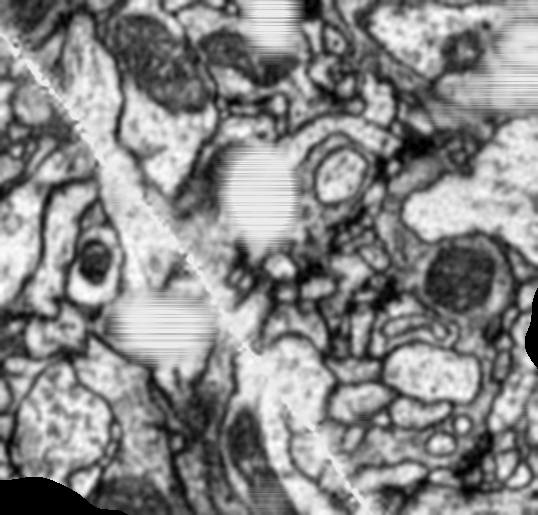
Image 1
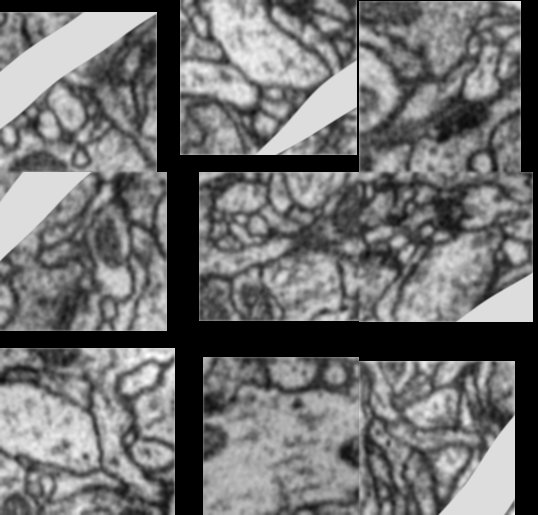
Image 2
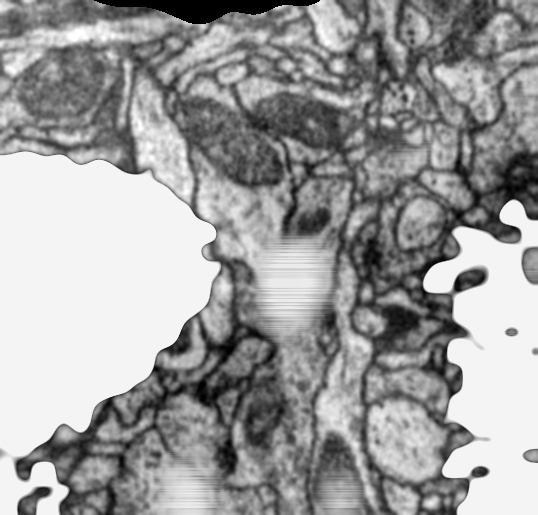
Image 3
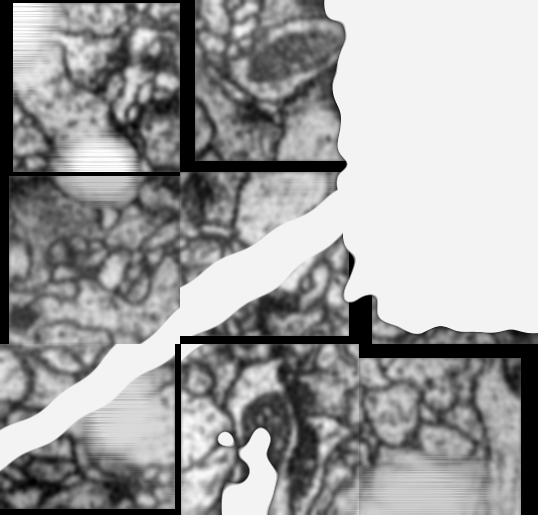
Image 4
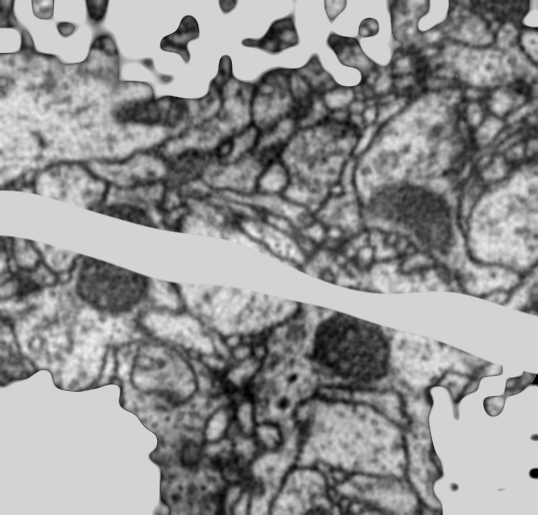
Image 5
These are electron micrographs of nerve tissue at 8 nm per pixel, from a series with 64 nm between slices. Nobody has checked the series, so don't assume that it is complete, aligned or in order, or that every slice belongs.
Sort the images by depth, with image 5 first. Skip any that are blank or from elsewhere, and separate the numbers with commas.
5, 2, 4, 3, 1

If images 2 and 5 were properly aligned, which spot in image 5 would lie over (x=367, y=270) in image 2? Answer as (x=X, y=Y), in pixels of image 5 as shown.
(x=327, y=135)

